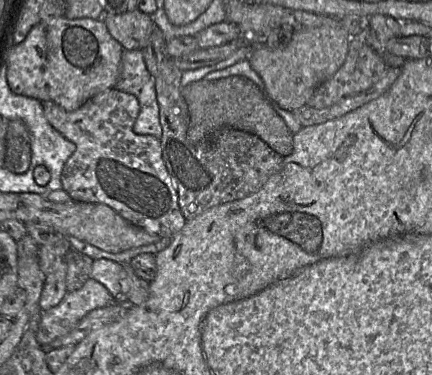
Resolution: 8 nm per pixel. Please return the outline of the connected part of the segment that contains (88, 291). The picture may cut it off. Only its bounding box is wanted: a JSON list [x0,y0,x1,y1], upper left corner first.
[36,278,113,347]

